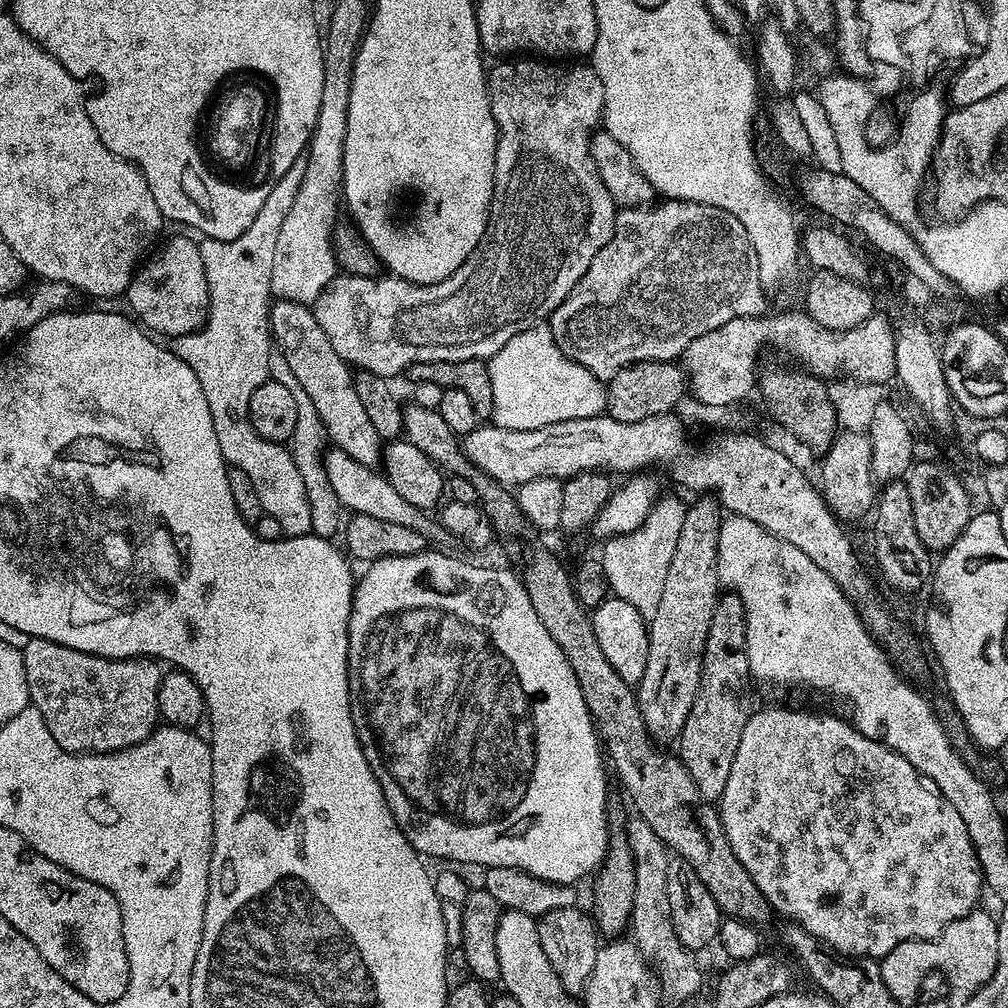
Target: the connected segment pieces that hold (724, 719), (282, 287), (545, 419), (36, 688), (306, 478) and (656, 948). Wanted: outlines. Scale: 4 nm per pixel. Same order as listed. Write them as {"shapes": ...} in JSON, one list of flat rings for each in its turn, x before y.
{"shapes":[[[735,594,721,595,716,602,714,618,710,622,710,634,706,638,706,650,702,662,702,674,698,694,694,698,694,706,680,731,678,757,695,782,700,799,707,802,719,801,726,790,726,778,730,778,730,766,734,766,734,754,738,754,738,742,742,738,742,730,746,730,746,722,750,715,748,708,748,655,746,654,746,622,744,607,739,596]],[[324,66,322,106,312,131,312,142,306,150,306,174,298,190,298,198,294,198,294,206,290,206,290,214,286,214,286,219,282,221,282,230,278,230,278,243,274,245,274,274,270,274,273,297,315,305,322,290,326,290,328,283,338,275,334,247,334,225,337,221,332,207,338,204,338,189,344,172,346,114,351,81,352,66]],[[548,326,527,328,502,350,487,361,490,382,494,386,494,410,492,420,510,430,538,430,554,422,566,422,574,418,594,418,608,406,608,390,586,366,574,362,552,339]],[[41,636,25,639,22,644,26,666,26,686,31,707,39,710,50,726,50,734,58,746,67,752,117,752,134,746,156,731,161,719,158,706,158,690,162,668,151,658,115,660,86,654,58,642,50,642]],[[272,351,270,358,267,360,267,370,269,379,285,386,286,390,289,390,290,394,293,395,294,403,297,404,297,421,290,441,290,451,302,476,302,482,305,483,306,496,310,503,311,533,324,539,331,539,335,537,335,533,336,535,339,533,341,527,340,512,342,513,342,505,338,502,337,495,325,472,323,455,326,451,328,439,324,423,318,416,318,410,315,409,314,402,307,396,306,390,299,383,299,379,295,377,290,366,287,365,283,352]],[[639,814,633,815,633,820,626,824,626,831,628,845,634,854,634,910,630,921,630,936,654,969,663,999,680,1004,699,990,700,968,696,965,697,953,682,946,682,942,678,940,678,930,674,930,674,918,670,914,670,894,666,894,670,849]]]}

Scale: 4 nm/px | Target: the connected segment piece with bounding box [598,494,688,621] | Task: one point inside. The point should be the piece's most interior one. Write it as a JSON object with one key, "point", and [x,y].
{"point":[635,564]}

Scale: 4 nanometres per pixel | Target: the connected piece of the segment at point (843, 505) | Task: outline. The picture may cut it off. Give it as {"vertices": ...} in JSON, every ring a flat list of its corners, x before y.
{"vertices":[[837,431,836,439,832,441,824,453,824,465,820,468,819,487,822,489,822,495,828,508,834,513,836,519,841,522,847,520,860,520,864,515,873,511,874,505,878,499,878,484,872,478,872,442,868,435,863,431]]}

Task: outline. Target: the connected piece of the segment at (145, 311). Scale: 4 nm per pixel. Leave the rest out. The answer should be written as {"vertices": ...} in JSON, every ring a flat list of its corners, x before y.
{"vertices":[[176,236,166,241,164,249,132,277,126,301,132,307,131,315,149,333,161,332,167,338,185,336,197,332,208,320,206,266,202,262,199,243,188,236]]}

